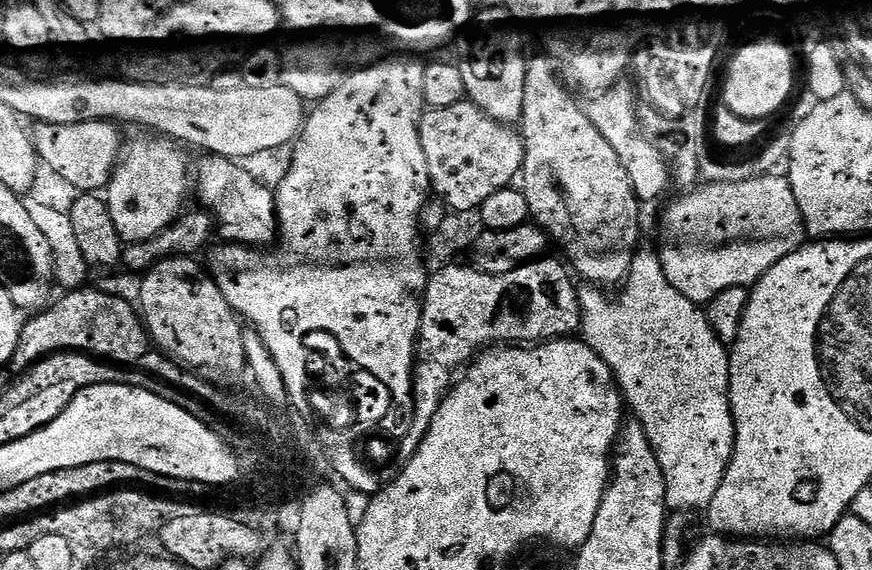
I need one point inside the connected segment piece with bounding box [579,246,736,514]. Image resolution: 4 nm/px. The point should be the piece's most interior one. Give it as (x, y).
(672, 370)

